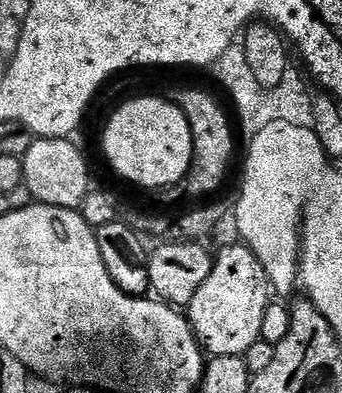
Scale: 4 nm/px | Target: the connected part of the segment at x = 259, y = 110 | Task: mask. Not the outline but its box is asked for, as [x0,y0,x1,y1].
[210,50,315,140]

